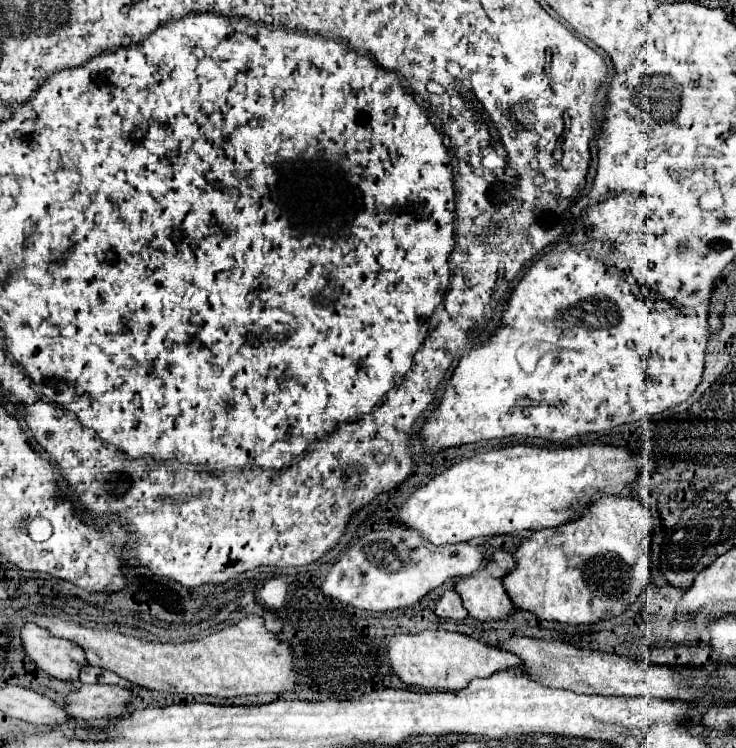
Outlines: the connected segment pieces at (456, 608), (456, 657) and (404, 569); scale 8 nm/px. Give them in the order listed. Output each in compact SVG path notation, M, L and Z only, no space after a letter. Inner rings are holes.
M446 591L438 603L436 603L436 611L434 611L438 617L444 617L444 619L464 619L468 615L468 611L462 607L462 599L458 597L456 591Z
M422 631L418 635L392 635L390 651L386 653L390 667L406 685L418 685L430 691L460 691L476 677L490 677L496 671L514 669L520 659L508 651L482 643L462 633Z
M396 527L390 531L376 531L362 537L352 545L342 559L332 567L322 591L340 603L354 605L368 611L390 611L412 607L432 589L440 587L448 579L468 577L480 569L486 561L482 545L456 543L456 545L432 545L416 531Z

